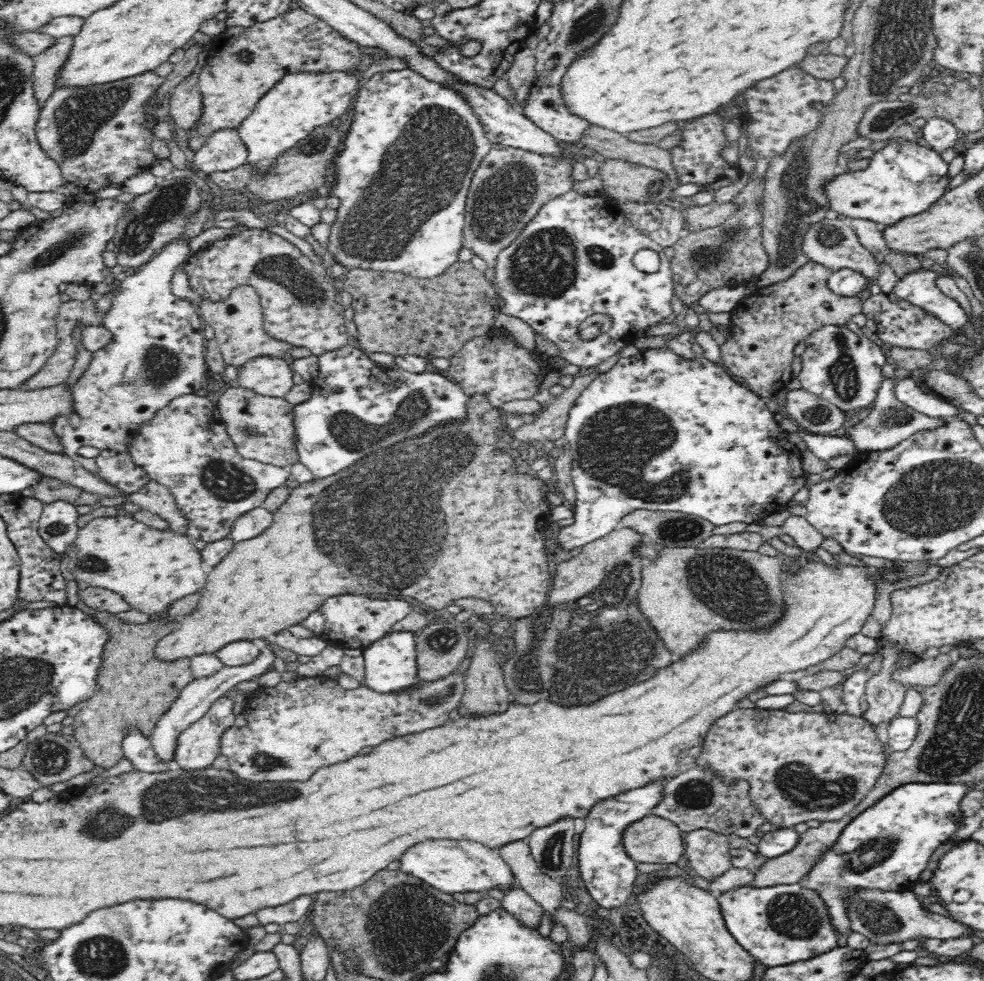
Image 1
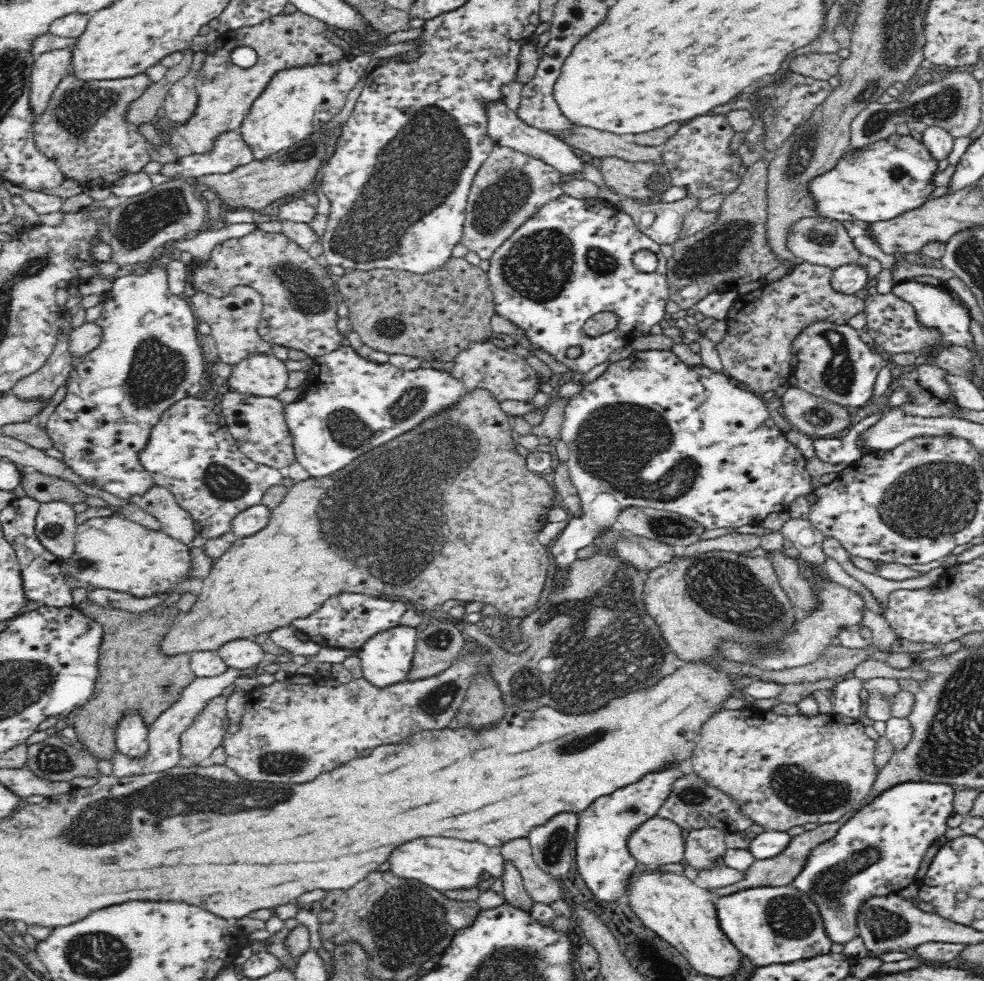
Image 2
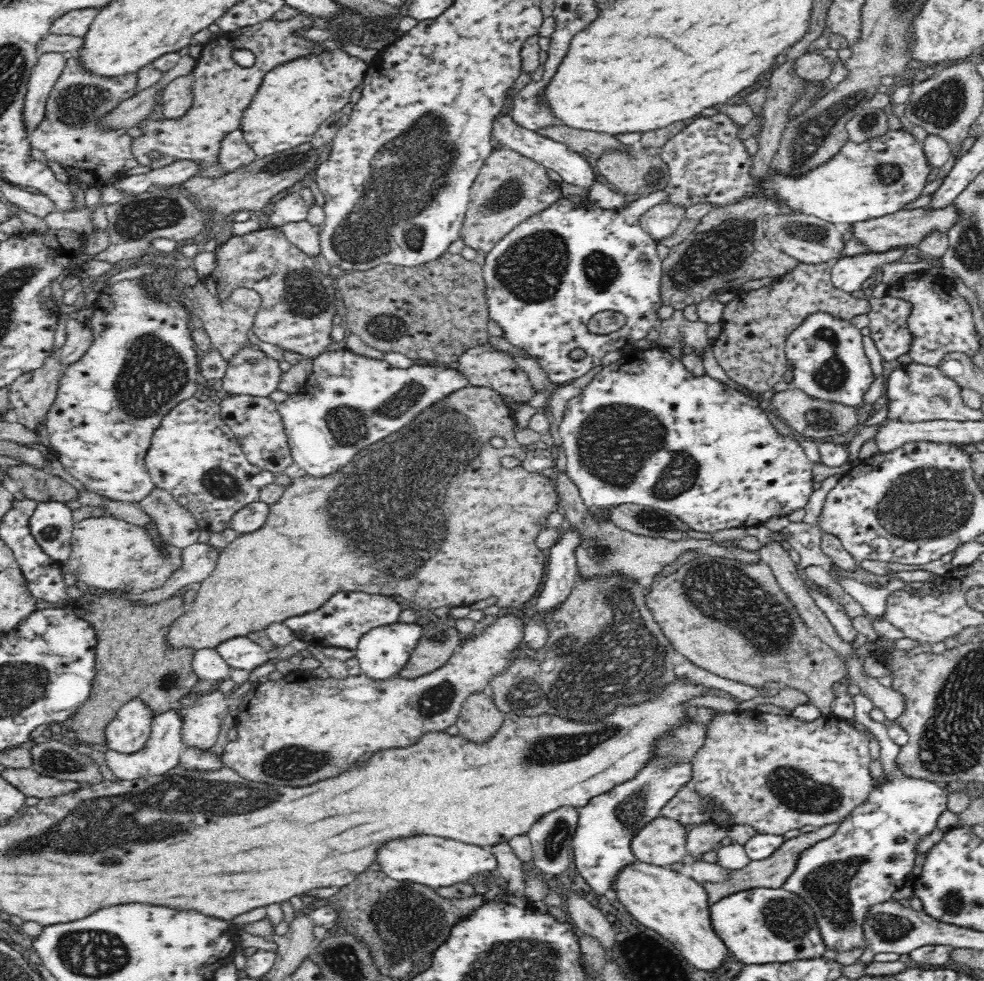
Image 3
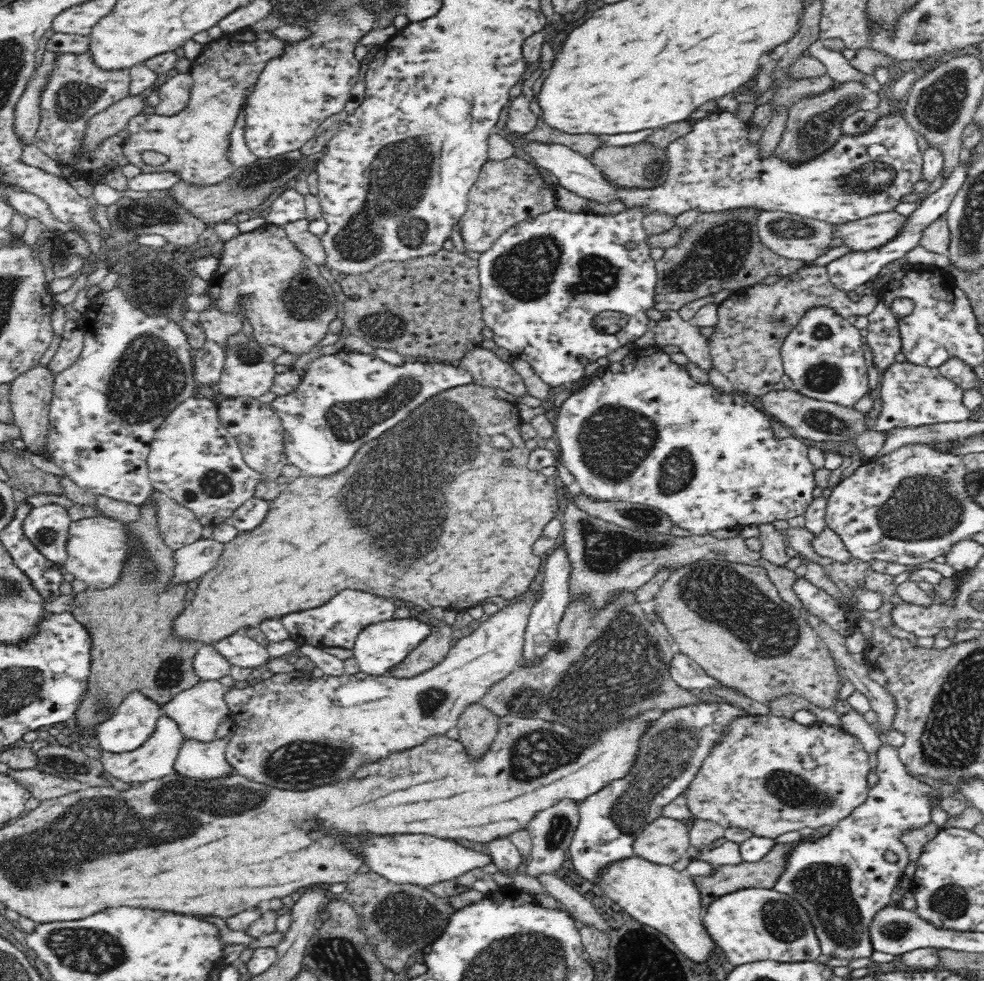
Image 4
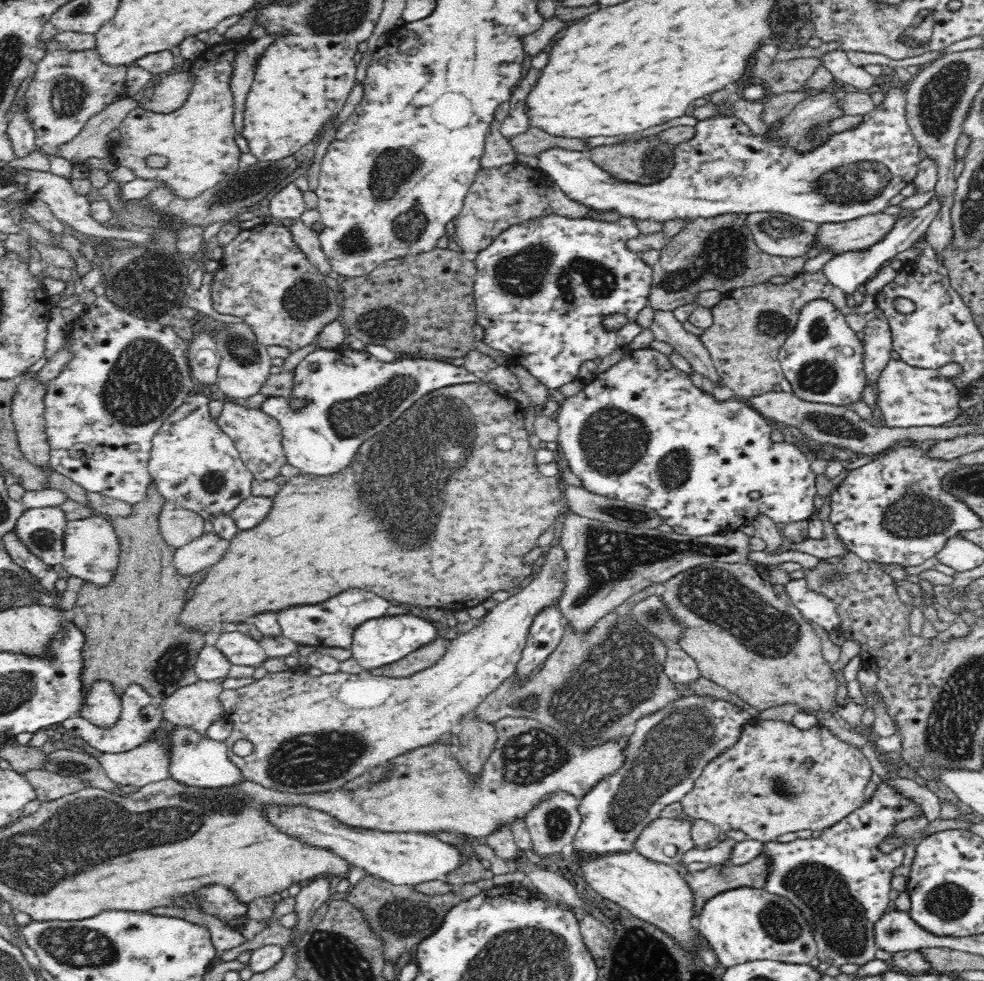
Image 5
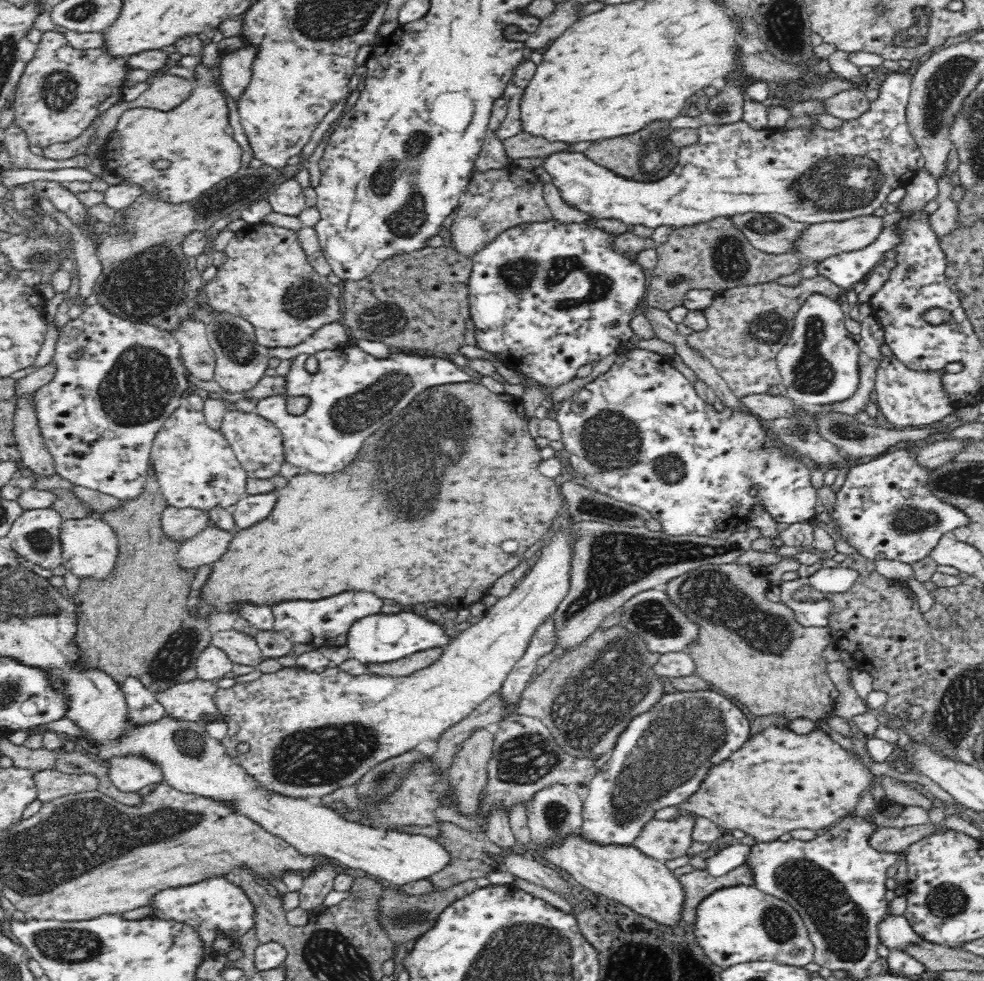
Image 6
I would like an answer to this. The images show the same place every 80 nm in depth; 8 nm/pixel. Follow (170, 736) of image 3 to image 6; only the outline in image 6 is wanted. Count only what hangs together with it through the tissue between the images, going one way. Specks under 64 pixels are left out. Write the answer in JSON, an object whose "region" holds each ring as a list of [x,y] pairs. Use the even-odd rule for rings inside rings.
{"region":[[[140,753],[111,756],[103,763],[108,767],[110,780],[124,792],[138,792],[148,784],[164,781],[162,767]]]}

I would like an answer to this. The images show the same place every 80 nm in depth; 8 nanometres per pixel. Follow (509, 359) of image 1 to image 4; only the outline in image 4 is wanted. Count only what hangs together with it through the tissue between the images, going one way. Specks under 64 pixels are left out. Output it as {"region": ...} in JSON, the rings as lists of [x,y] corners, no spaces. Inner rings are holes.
{"region":[[[477,347],[460,358],[459,368],[472,375],[474,385],[500,388],[516,398],[526,398],[530,391],[513,365],[498,358],[492,350]]]}

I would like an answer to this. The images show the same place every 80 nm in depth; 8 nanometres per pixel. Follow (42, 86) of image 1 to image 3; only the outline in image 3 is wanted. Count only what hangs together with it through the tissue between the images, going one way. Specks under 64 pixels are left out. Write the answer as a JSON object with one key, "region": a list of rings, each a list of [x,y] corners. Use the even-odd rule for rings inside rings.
{"region":[[[59,52],[44,53],[35,62],[24,102],[24,121],[28,131],[32,132],[44,118],[48,96],[66,68],[68,56]]]}

